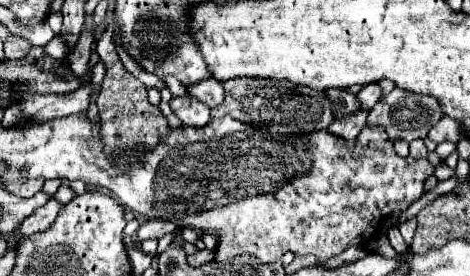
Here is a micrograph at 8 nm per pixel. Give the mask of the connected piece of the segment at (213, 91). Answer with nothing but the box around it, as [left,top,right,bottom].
[187,78,223,108]

